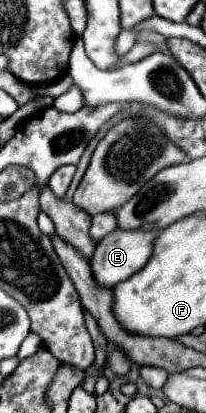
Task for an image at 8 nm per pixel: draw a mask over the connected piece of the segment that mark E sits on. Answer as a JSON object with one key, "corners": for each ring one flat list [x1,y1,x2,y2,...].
{"corners":[[114,230,106,238,102,238,96,244,94,256,90,260,90,268,92,268,92,274,94,274,92,278,96,280,96,284,100,288,114,288,118,282,128,280,132,274,136,274,140,268,144,268,144,264,152,256,152,242,154,242,154,238,156,238,156,230,152,230,152,232]]}

